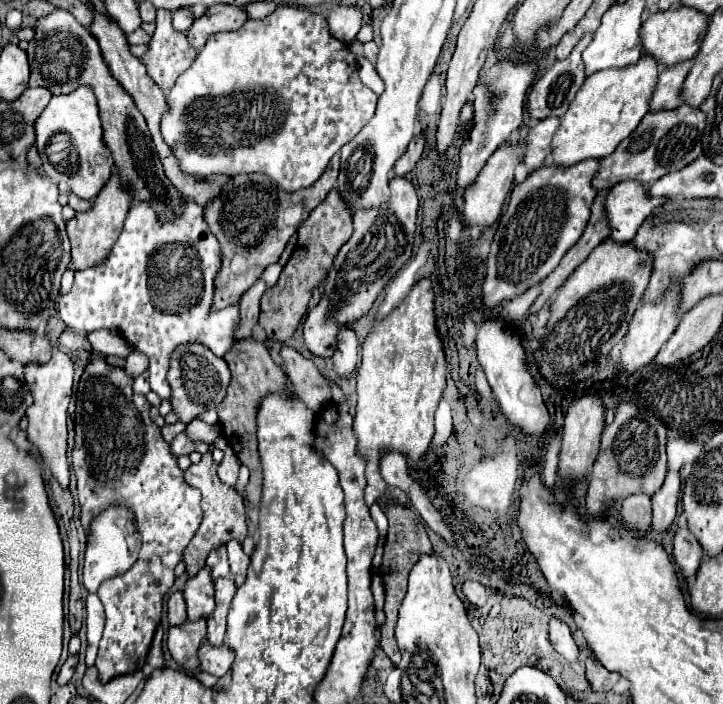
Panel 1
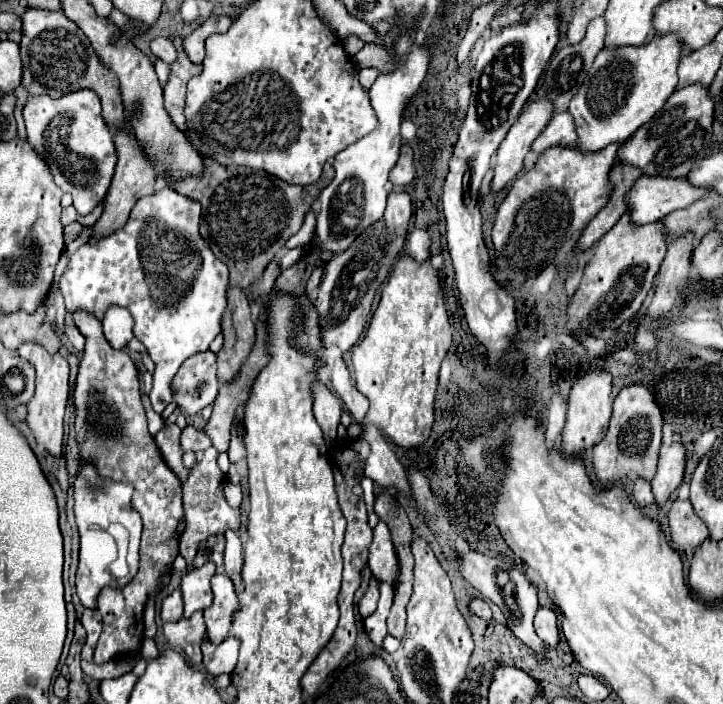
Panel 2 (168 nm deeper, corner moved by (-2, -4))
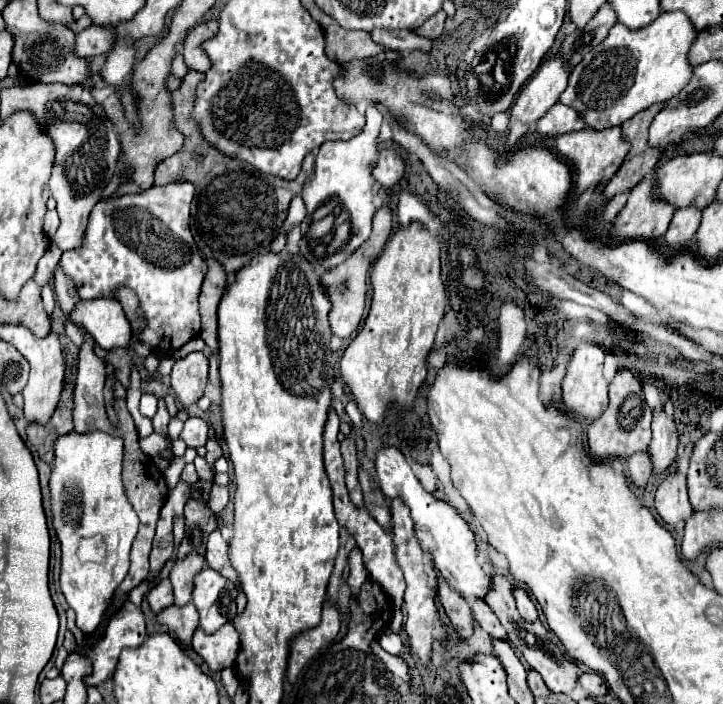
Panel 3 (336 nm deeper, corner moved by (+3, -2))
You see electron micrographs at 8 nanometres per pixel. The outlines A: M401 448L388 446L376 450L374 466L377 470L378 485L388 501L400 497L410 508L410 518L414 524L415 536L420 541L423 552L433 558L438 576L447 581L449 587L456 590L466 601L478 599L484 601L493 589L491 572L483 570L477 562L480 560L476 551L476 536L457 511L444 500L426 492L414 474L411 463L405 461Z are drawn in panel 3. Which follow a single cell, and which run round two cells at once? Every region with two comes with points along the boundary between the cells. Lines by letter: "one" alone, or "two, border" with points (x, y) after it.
A: one

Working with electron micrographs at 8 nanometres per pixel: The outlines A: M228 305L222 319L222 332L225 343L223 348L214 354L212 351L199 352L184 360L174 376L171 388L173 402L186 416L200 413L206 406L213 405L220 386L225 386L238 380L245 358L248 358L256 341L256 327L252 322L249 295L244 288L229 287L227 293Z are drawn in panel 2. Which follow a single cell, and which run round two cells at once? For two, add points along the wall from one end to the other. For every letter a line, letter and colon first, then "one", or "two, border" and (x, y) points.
A: two, border (216, 354), (216, 377), (220, 385)

